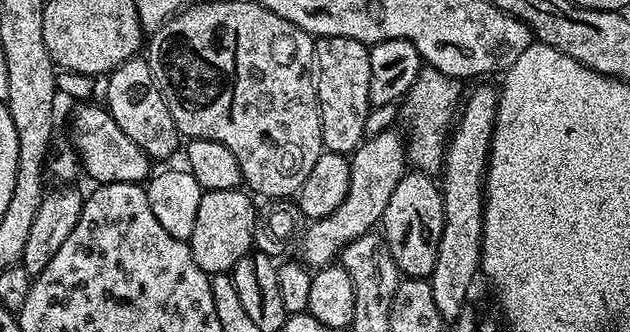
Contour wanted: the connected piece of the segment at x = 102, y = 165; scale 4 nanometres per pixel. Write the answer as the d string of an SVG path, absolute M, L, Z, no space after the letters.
M83 102L78 105L79 116L71 120L71 136L83 154L83 168L95 179L96 185L112 184L113 182L129 182L137 184L146 181L153 172L153 161L150 156L117 126L106 107L95 102Z

